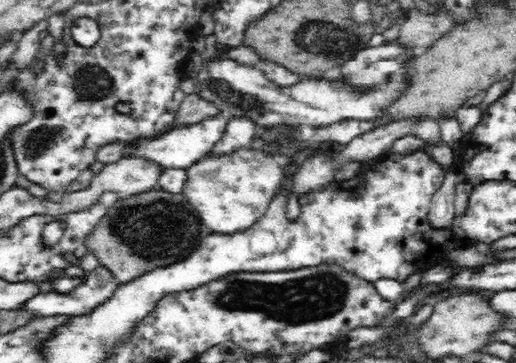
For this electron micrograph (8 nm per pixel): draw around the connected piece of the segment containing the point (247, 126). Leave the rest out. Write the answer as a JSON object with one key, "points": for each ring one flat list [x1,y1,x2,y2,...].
{"points":[[228,116,225,129,223,129,219,141,213,146,212,152,220,155,220,153,229,153,239,147,248,146,254,138,257,126,250,117]]}

